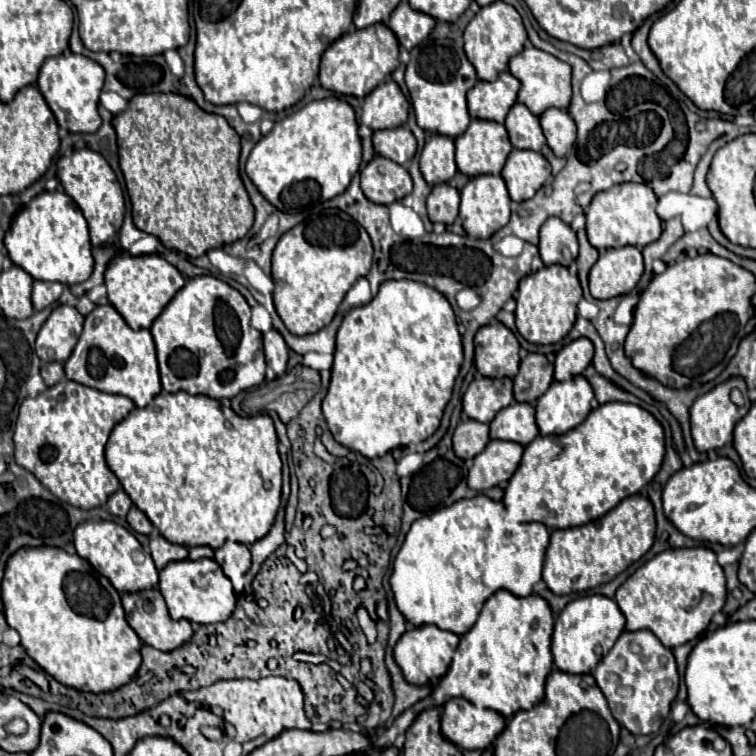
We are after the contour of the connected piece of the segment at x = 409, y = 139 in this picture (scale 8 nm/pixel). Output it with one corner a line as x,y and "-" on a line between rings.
399,126
391,130
377,130
373,134
373,146
379,156
389,158
401,166
405,166
417,150
415,136
411,134
407,126

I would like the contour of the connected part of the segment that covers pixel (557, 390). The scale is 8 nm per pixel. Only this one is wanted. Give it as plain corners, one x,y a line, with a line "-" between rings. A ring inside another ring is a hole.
575,376
573,380
567,380
567,382
553,382
549,386
549,390
535,404
535,420
539,426
539,434
541,436
559,436
559,434
565,434
567,430
575,428
591,412
591,408
593,408
591,402
593,402
593,388
583,376

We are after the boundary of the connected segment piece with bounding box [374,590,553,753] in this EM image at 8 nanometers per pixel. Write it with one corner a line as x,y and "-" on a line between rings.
507,590
495,592
479,614
475,626
461,636
449,672
439,680
439,686
419,702
421,708
413,708
399,718
395,718
390,729
374,740
374,746
382,753
391,746
400,734
405,734
413,718
433,706
443,706
445,700
461,696
475,706
485,706
499,712
509,720
519,710
529,710
541,702
545,694
545,678
553,668
553,656
549,652
553,634
553,614
549,604
531,594
527,598
517,598

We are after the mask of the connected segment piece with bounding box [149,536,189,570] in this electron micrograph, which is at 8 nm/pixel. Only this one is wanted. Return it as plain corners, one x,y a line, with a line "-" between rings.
151,536
151,556
155,560
155,566
159,570
163,570
169,562
177,562
177,560
185,560
189,552
185,552
185,546
173,544
169,540
165,540
163,536

